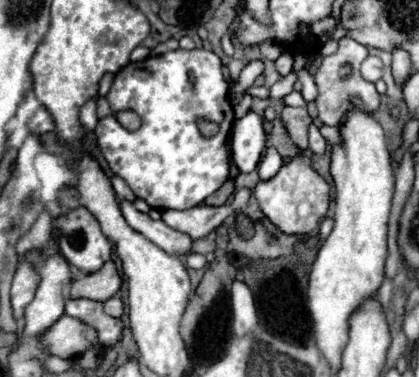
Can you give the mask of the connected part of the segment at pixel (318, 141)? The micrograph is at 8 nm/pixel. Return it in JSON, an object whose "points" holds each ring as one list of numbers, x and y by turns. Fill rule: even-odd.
{"points":[[310,124,310,128,308,128,308,136,310,136,310,150,312,150,314,154,322,154,324,148,326,148,326,140,324,140,322,134,318,132,316,124]]}

